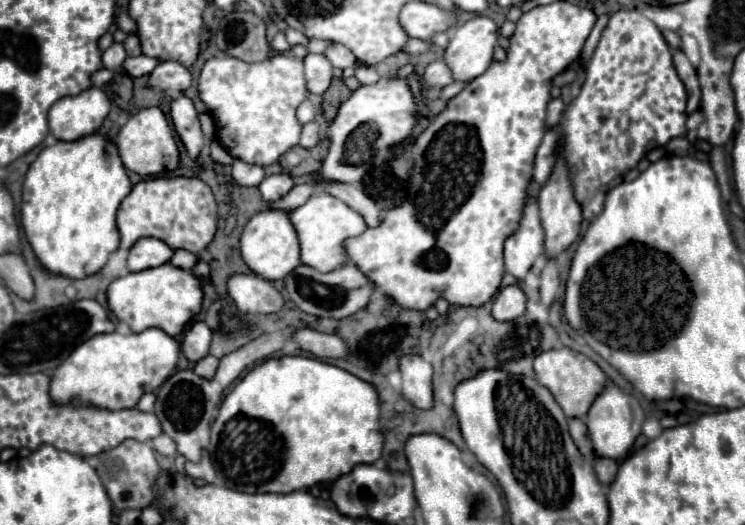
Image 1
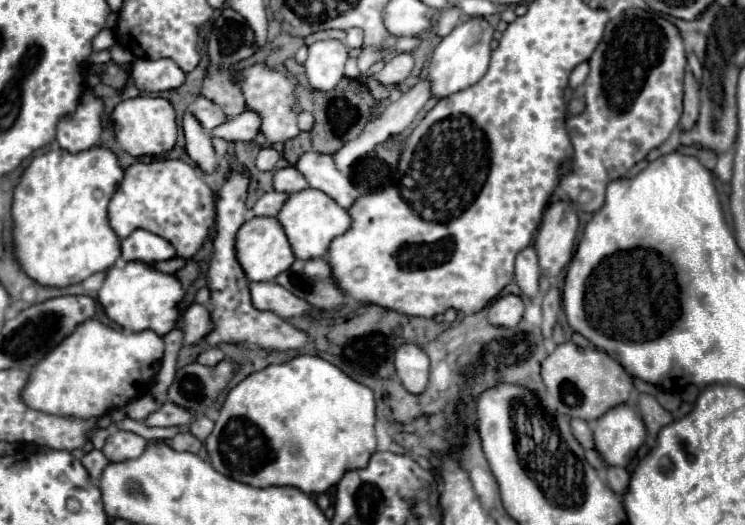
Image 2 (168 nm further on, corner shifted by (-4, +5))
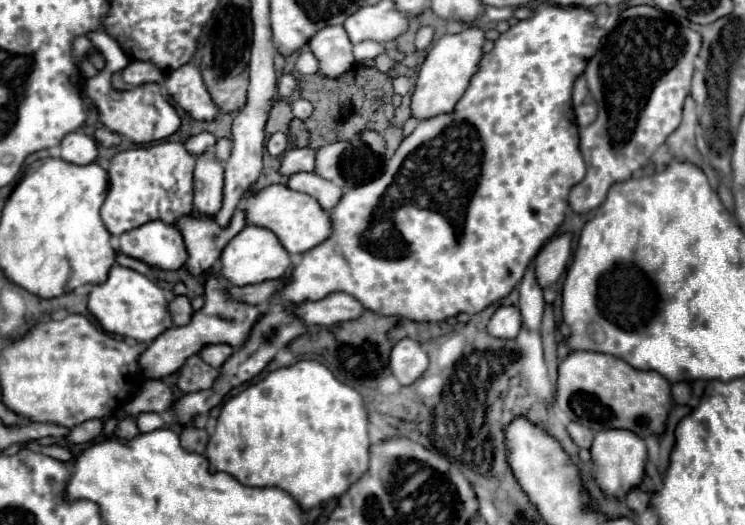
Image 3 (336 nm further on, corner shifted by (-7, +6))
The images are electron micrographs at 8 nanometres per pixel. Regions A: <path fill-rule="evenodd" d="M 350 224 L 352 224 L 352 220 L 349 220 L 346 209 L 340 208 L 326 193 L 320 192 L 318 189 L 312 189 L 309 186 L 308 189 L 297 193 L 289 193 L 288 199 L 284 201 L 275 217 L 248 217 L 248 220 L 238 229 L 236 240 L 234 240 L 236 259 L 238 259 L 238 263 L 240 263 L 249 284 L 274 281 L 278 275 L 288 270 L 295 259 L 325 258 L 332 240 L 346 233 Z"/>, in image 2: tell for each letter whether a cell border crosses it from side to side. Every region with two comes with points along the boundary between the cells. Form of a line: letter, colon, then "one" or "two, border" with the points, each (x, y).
A: two, border (275, 217), (283, 230), (291, 251), (297, 258)

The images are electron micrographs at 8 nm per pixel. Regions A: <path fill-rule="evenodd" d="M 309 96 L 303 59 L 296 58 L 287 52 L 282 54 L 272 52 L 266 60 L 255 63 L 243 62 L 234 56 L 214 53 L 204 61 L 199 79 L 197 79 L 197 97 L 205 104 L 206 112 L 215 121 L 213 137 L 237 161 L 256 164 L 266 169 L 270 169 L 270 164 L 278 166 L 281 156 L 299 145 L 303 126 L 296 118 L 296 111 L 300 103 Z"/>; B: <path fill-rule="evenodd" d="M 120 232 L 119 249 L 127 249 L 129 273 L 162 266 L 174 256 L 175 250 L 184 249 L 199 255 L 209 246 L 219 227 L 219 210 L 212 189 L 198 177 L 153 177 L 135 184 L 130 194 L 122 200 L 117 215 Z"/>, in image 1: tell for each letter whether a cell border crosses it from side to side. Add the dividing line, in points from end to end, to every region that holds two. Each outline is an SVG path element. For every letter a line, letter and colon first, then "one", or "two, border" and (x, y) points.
A: one
B: two, border (128, 250), (142, 237), (157, 237), (174, 251)

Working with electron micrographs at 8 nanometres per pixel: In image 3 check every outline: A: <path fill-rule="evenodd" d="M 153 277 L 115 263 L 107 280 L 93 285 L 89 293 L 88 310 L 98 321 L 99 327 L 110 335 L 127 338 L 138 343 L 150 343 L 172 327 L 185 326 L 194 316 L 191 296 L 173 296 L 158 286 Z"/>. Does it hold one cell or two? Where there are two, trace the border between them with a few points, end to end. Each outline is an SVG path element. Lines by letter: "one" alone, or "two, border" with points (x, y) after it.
A: two, border (173, 296), (169, 300), (168, 311), (174, 326)

